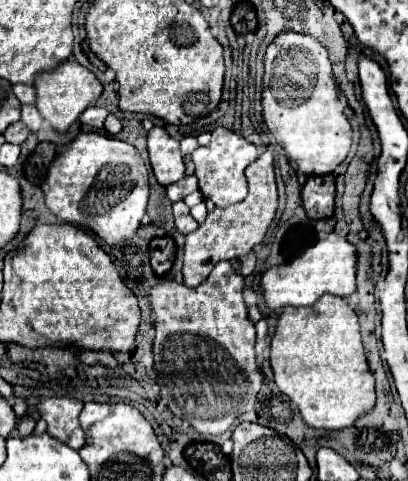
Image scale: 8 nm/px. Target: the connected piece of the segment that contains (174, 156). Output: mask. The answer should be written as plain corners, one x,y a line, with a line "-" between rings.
153,126
149,130
147,148
153,174
161,186
169,186
185,176
185,162
179,152
179,142
171,138
165,128

